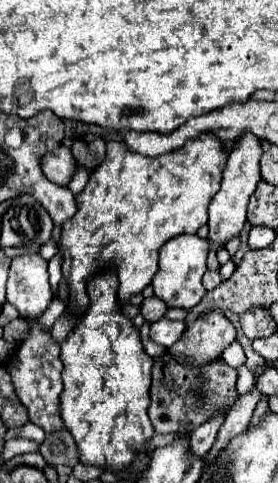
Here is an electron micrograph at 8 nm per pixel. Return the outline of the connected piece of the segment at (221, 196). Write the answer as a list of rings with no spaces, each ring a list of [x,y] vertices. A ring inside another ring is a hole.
[[[242,134],[242,138],[238,138],[238,142],[234,144],[234,150],[230,152],[224,174],[222,174],[220,190],[216,192],[216,196],[212,198],[210,208],[208,208],[208,216],[210,216],[208,218],[208,228],[210,228],[208,238],[210,240],[226,244],[230,238],[234,238],[244,228],[246,204],[260,180],[260,154],[262,154],[260,138],[254,138],[252,134]]]

